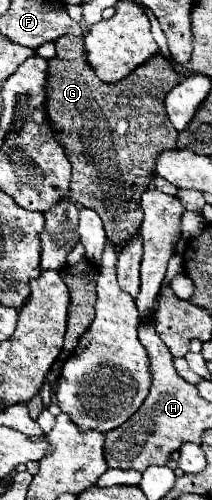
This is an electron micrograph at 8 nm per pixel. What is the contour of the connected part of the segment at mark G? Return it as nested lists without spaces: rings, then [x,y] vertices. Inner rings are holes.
[[[66,34],[58,38],[56,56],[48,60],[48,70],[50,70],[50,98],[48,98],[50,122],[54,122],[54,128],[58,130],[56,136],[64,144],[66,156],[72,164],[70,198],[86,208],[96,210],[104,222],[108,240],[114,244],[124,244],[126,238],[130,238],[134,230],[138,230],[142,224],[144,214],[140,208],[140,196],[144,190],[148,190],[148,184],[156,176],[154,174],[156,156],[176,148],[178,130],[174,130],[172,122],[166,120],[164,96],[180,82],[180,76],[174,72],[166,56],[154,54],[154,58],[148,58],[148,62],[138,66],[138,70],[134,70],[134,74],[126,76],[122,82],[114,84],[102,82],[86,62],[84,34],[80,36]],[[118,120],[128,120],[128,130],[118,130],[116,126]]]

